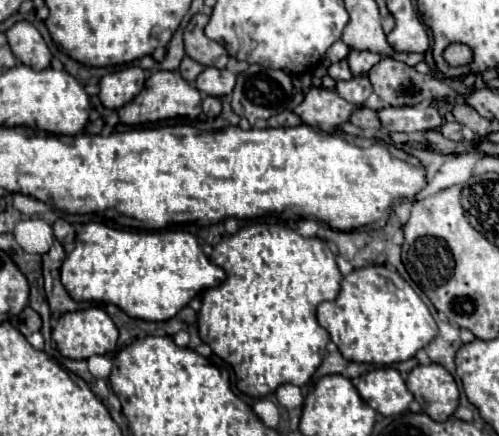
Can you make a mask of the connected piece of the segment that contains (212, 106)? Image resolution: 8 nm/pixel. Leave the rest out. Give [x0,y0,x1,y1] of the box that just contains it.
[202,95,220,117]

